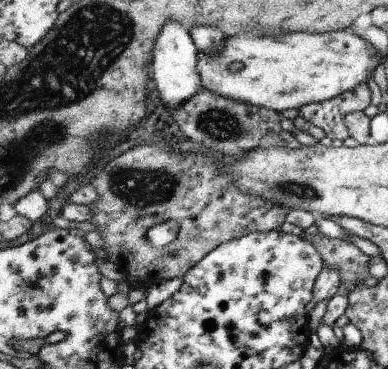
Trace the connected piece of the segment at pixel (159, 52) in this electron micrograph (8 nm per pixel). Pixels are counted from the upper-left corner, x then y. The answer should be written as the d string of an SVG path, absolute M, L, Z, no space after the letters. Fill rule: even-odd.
M167 20L161 26L161 30L153 42L153 48L151 48L151 78L159 92L161 106L169 114L179 104L183 104L185 100L189 100L193 94L199 91L200 78L195 72L195 64L197 64L197 51L192 37L189 38L187 30L181 28L177 22Z

